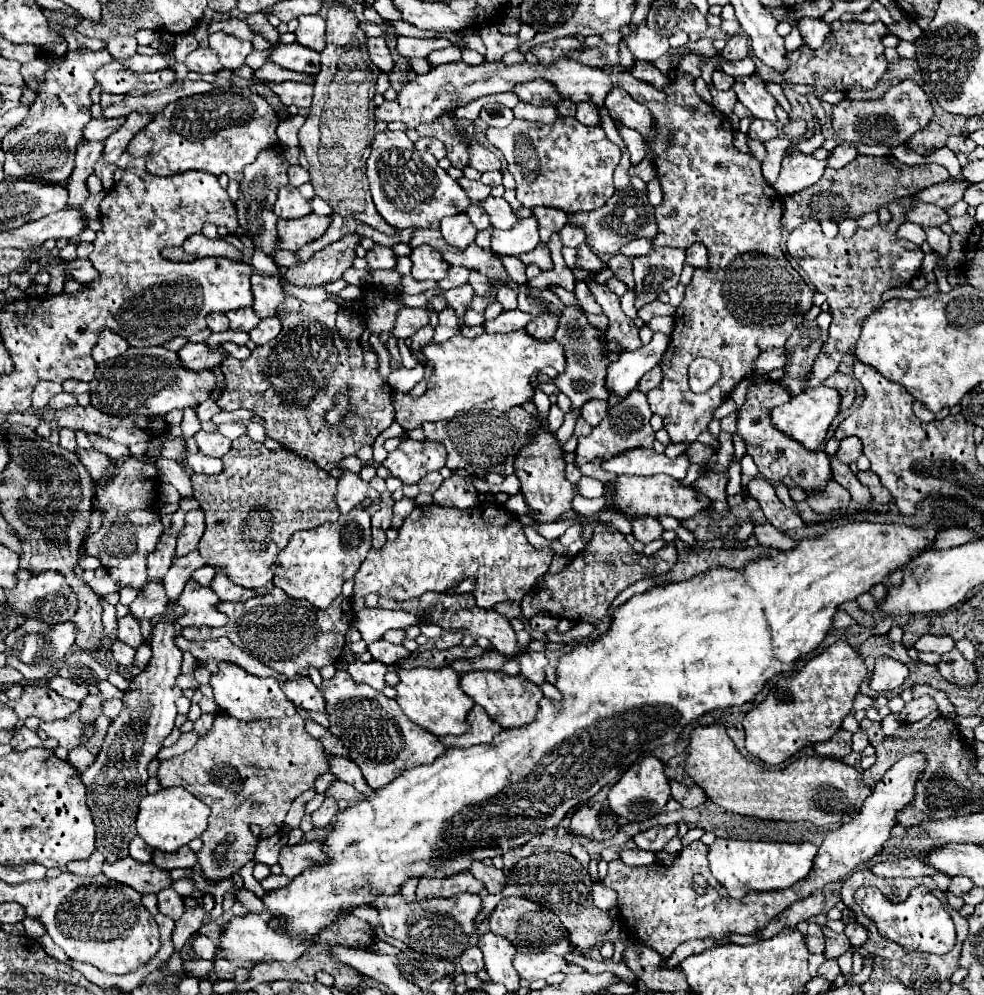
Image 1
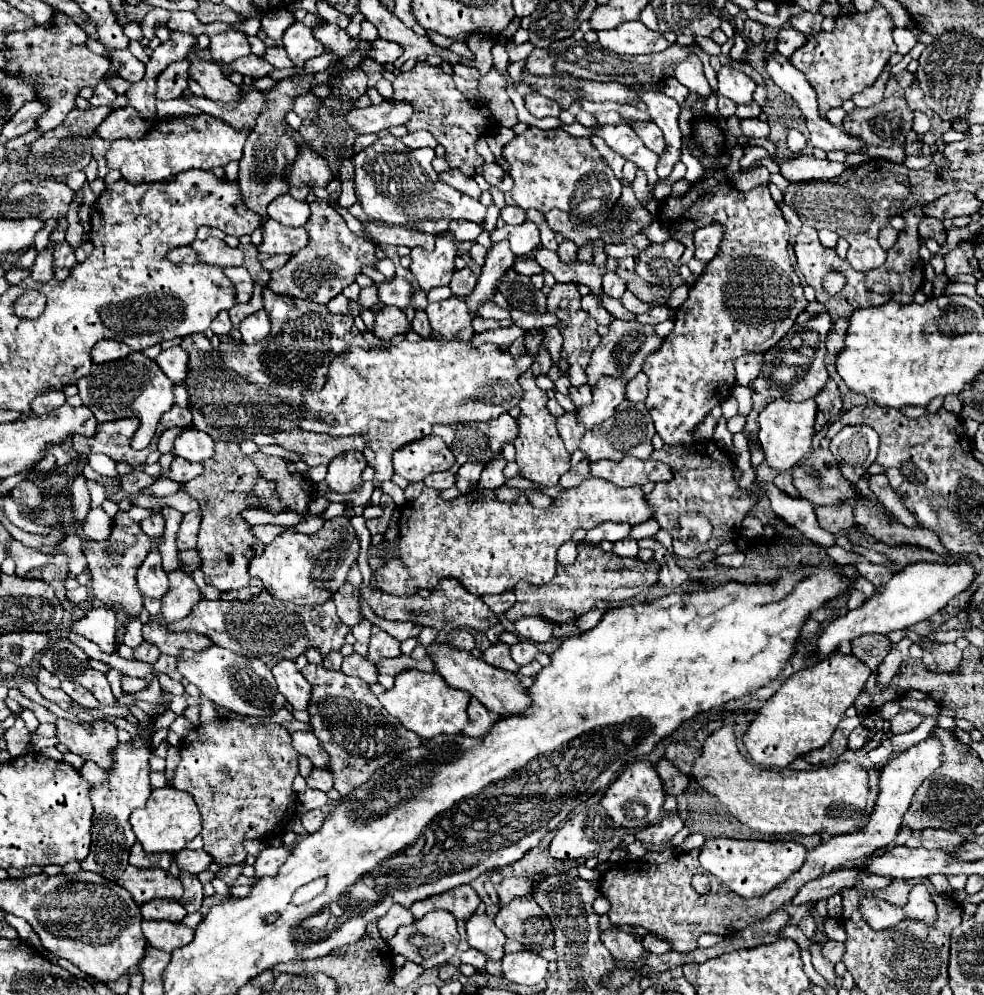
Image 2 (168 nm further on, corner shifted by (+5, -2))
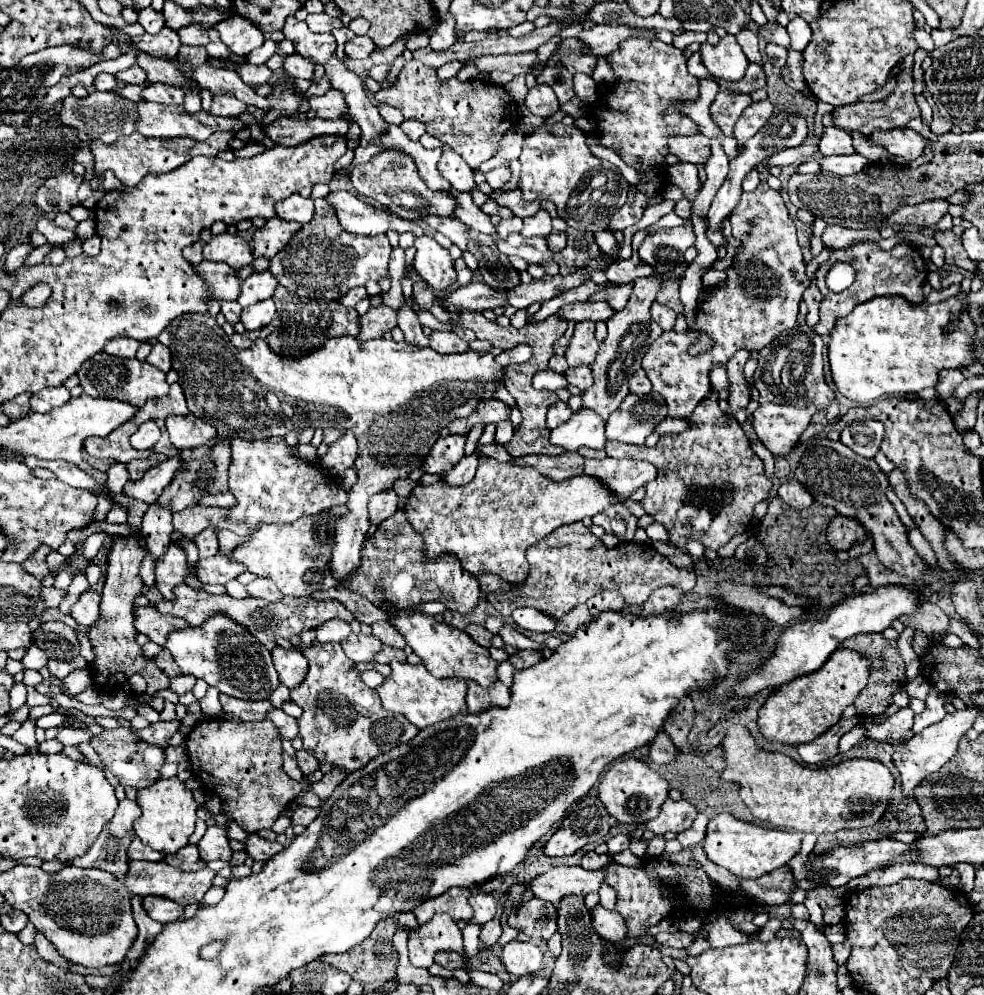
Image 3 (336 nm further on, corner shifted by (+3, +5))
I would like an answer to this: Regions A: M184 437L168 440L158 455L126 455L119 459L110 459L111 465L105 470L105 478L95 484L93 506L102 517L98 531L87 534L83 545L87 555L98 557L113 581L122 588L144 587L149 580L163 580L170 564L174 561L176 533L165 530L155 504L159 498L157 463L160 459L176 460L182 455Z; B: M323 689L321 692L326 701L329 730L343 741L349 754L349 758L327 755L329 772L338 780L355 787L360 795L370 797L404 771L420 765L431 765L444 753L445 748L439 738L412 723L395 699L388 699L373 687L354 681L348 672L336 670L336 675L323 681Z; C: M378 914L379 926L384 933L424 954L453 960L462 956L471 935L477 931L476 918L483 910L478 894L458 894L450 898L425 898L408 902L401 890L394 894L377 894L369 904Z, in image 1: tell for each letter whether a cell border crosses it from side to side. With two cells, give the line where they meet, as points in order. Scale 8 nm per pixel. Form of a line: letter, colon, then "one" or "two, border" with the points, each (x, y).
A: two, border (164, 529), (157, 547), (146, 560), (146, 578), (148, 580)
B: two, border (349, 757), (361, 771), (367, 784), (375, 791)
C: one

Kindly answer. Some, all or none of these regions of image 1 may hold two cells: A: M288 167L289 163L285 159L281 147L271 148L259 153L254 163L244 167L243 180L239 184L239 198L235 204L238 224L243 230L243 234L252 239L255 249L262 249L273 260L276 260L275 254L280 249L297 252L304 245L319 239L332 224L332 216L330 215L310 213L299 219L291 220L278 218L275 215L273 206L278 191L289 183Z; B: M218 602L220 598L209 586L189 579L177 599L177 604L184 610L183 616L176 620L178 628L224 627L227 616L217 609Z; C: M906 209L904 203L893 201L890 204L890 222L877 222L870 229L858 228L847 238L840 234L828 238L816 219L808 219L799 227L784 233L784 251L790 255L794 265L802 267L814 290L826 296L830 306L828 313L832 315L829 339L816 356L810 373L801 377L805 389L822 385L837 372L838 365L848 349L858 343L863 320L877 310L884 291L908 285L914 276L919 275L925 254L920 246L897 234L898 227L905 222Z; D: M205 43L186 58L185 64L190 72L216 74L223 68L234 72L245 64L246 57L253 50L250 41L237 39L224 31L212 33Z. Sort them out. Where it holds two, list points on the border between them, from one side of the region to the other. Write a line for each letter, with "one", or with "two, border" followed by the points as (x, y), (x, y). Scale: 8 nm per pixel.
A: two, border (278, 218), (276, 227), (279, 240), (278, 246), (280, 248)
B: one
C: one
D: two, border (205, 45), (214, 52), (223, 67)

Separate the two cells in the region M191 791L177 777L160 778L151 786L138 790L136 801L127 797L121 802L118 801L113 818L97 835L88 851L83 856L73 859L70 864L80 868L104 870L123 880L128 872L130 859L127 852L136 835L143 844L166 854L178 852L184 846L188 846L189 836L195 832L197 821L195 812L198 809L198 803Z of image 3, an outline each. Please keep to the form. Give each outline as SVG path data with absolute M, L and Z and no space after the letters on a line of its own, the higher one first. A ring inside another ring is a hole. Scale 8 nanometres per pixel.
M177 777L160 778L151 786L138 790L136 801L141 813L133 822L133 828L143 844L166 854L178 852L184 846L188 846L189 836L195 832L195 812L198 809L198 803L191 791Z
M118 801L117 810L108 824L104 826L97 839L88 851L70 864L80 868L96 868L114 874L119 880L124 879L128 872L128 849L136 834L133 822L140 815L141 808L137 801Z

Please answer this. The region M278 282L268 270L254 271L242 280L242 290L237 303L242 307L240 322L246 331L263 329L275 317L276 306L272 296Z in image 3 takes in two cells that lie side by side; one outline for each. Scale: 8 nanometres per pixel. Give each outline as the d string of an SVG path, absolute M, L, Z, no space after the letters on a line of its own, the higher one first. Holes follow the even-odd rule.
M268 270L254 271L253 274L242 280L242 290L237 303L246 308L272 298L278 282L270 275Z
M272 298L262 300L252 306L242 308L240 322L246 331L263 329L275 317L276 306Z

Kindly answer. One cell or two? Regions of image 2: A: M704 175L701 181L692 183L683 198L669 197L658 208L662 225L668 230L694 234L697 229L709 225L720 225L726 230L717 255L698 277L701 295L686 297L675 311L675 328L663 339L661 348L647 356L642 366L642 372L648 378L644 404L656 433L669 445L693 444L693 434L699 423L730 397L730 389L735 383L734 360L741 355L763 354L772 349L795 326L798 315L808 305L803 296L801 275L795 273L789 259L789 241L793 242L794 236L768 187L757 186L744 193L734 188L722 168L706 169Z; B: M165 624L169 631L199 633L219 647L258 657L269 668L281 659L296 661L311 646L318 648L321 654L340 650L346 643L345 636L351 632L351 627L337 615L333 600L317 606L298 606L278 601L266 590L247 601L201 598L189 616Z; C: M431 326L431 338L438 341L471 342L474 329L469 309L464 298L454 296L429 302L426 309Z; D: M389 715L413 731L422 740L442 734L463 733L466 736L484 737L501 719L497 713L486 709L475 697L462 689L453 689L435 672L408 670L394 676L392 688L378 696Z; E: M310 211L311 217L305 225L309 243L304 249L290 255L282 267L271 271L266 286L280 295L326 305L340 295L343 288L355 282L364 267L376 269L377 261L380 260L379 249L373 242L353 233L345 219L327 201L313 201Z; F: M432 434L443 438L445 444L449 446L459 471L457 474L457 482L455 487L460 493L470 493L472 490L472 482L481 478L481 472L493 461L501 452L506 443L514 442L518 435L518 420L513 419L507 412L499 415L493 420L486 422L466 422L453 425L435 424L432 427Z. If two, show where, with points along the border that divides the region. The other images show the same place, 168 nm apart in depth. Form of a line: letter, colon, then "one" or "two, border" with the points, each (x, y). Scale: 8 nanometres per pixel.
A: one
B: one
C: one
D: two, border (471, 695), (466, 706), (468, 721), (462, 732)
E: one
F: two, border (488, 461), (486, 459), (477, 459), (459, 465)

